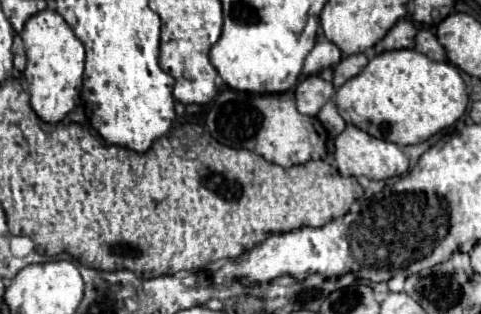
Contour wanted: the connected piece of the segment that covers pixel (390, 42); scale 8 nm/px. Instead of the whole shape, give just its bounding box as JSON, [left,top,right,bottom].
[373,19,417,53]

